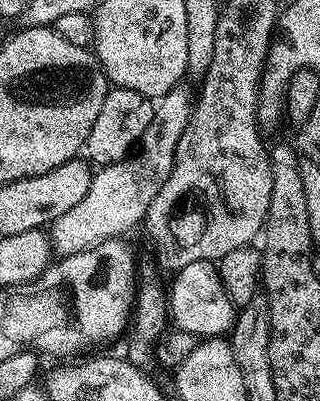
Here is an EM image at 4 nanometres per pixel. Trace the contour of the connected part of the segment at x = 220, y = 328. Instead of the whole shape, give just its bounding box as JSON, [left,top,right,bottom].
[166,262,237,339]

